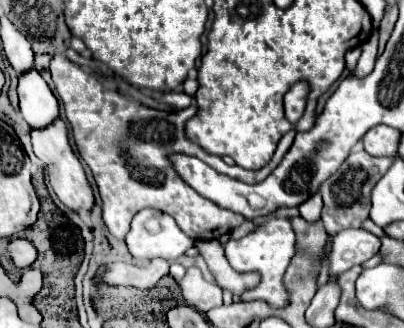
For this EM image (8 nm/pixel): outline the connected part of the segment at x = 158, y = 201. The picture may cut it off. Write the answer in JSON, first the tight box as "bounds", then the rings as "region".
{"bounds":[50,54,296,240],"region":[[[54,54],[54,58],[50,60],[50,74],[54,80],[54,88],[64,104],[66,118],[72,124],[76,150],[96,178],[102,196],[102,218],[108,230],[120,240],[130,230],[132,216],[142,208],[156,208],[168,212],[176,220],[180,230],[188,234],[192,240],[216,240],[222,234],[232,232],[238,224],[246,220],[242,214],[224,210],[208,198],[200,196],[196,190],[192,190],[170,166],[170,152],[192,154],[210,164],[220,174],[238,178],[246,184],[256,184],[262,182],[280,164],[296,136],[296,130],[286,132],[280,139],[272,160],[260,170],[228,166],[222,158],[204,152],[200,146],[184,138],[184,124],[188,118],[196,114],[196,104],[184,110],[164,112],[132,102],[120,92],[106,88],[90,72],[70,62],[64,54]]]}

